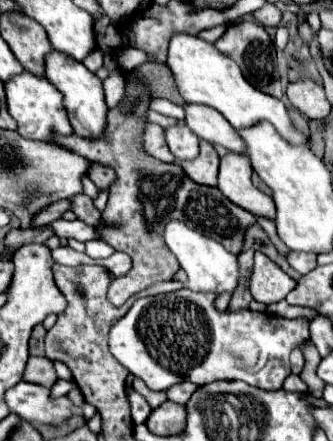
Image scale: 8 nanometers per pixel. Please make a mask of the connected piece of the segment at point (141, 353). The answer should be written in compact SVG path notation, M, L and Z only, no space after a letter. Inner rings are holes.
M188 288L136 300L128 314L110 330L108 346L112 356L118 358L130 374L144 380L150 390L168 390L186 380L196 386L216 380L242 380L260 390L280 390L286 376L290 376L290 352L310 340L310 320L290 320L252 310L220 312L216 310L214 300L216 294L196 294ZM240 336L266 348L268 362L262 370L240 370L230 356L228 346Z

